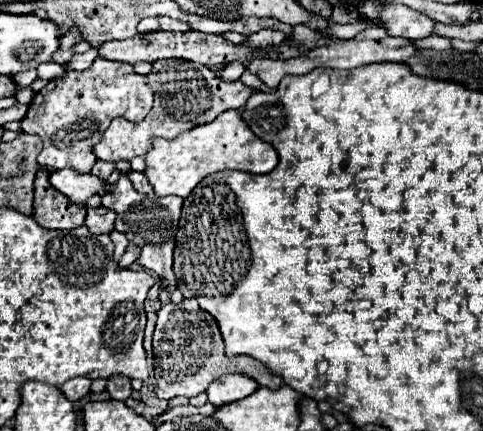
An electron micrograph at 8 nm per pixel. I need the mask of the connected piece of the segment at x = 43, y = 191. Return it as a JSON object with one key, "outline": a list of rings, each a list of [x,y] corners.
{"outline":[[[41,168],[35,178],[35,204],[33,204],[33,218],[51,230],[73,230],[83,224],[85,220],[85,206],[71,204],[67,196],[61,196],[49,184],[47,168]]]}

